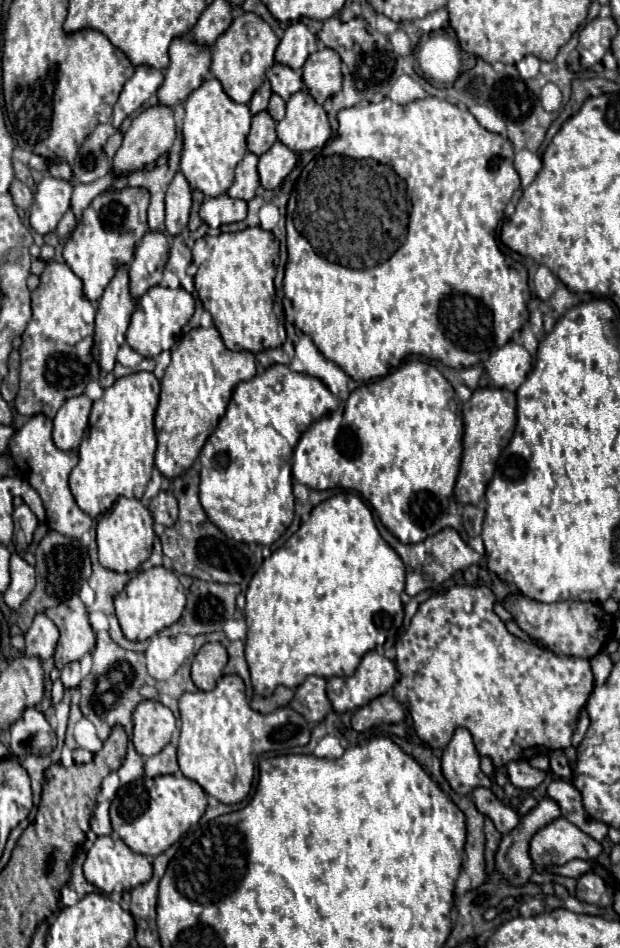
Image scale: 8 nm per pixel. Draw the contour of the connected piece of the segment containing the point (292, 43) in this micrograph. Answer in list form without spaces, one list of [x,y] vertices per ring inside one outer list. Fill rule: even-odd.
[[[302,22],[290,24],[284,32],[278,48],[276,62],[290,66],[294,72],[300,72],[302,64],[310,54],[318,50],[318,40]]]

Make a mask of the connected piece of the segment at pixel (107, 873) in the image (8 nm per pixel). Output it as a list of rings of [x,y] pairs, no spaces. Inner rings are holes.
[[[98,836],[94,846],[88,850],[84,862],[84,876],[90,884],[100,888],[106,894],[124,892],[136,888],[152,878],[152,864],[142,854],[134,854],[118,836]]]

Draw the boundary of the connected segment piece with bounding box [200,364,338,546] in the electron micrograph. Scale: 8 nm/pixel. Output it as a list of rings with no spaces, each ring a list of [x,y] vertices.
[[[274,364],[262,374],[256,374],[252,380],[238,384],[224,418],[220,420],[214,434],[208,438],[200,452],[200,504],[212,524],[216,524],[226,536],[232,536],[232,540],[258,542],[264,546],[276,542],[294,518],[292,454],[298,444],[298,438],[312,422],[320,420],[328,410],[336,408],[338,398],[332,396],[320,380],[314,380],[306,374],[298,374],[287,365]]]

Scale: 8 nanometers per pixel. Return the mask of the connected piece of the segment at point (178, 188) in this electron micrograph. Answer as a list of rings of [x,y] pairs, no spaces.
[[[178,172],[165,195],[165,229],[170,236],[178,236],[188,226],[190,204],[192,204],[190,184]]]

